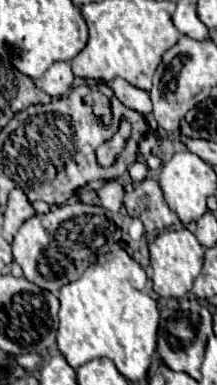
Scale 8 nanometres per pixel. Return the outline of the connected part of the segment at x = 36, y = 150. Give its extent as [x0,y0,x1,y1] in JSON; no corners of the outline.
[23,82,149,204]

